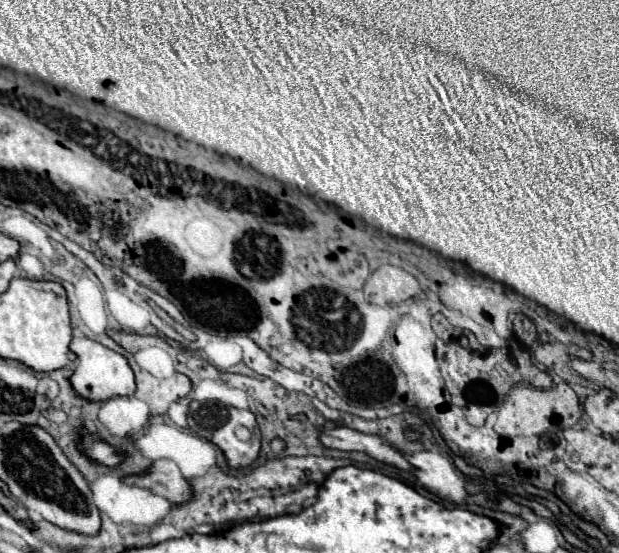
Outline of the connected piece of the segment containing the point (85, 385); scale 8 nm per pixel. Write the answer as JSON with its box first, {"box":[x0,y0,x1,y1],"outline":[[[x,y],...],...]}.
{"box":[69,335,135,401],"outline":[[[75,335],[69,349],[77,355],[79,363],[71,375],[71,387],[75,387],[75,395],[83,395],[83,399],[91,399],[91,401],[107,401],[111,397],[133,397],[135,395],[135,377],[133,371],[127,363],[127,359],[111,349],[107,349],[105,345],[87,339],[85,335]]]}

